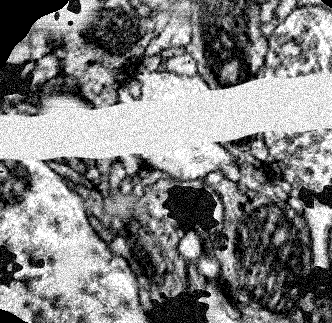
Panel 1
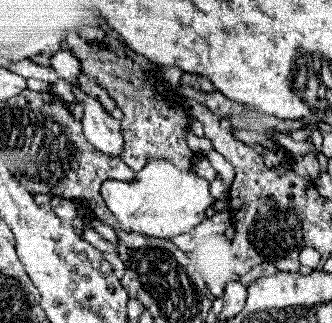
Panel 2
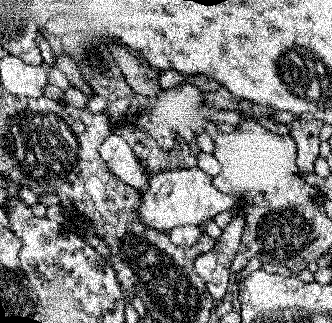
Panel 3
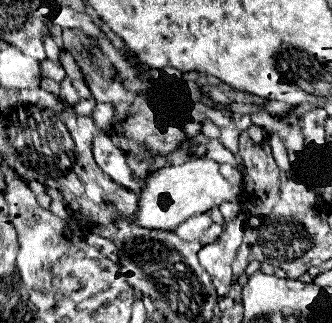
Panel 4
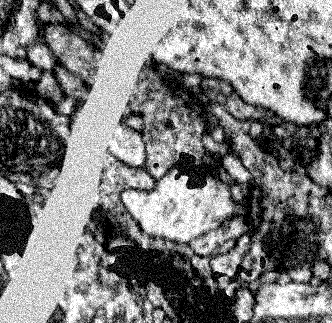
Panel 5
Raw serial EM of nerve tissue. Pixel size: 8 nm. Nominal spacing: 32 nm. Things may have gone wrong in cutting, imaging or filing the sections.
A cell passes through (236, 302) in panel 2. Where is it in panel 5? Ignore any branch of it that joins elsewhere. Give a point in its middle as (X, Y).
(243, 303)

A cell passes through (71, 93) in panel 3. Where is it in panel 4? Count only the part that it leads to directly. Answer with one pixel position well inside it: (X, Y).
(68, 92)

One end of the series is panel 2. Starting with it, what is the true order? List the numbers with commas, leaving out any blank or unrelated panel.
2, 5, 1, 4, 3

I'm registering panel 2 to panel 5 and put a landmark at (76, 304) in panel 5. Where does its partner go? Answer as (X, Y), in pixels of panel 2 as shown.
(50, 286)

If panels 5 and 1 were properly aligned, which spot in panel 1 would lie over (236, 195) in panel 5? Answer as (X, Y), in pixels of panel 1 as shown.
(139, 86)

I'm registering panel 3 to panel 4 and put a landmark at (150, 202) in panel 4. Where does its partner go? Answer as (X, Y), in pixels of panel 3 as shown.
(147, 197)

